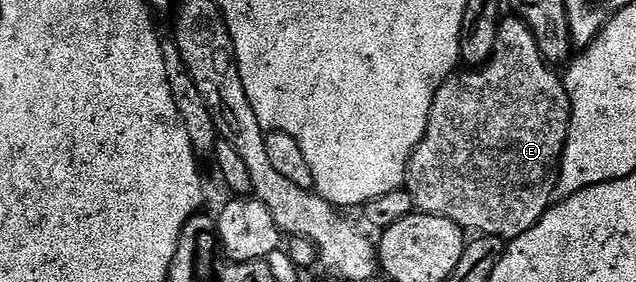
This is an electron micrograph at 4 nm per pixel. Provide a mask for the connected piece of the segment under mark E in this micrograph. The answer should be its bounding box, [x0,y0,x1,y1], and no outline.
[407,17,569,241]

